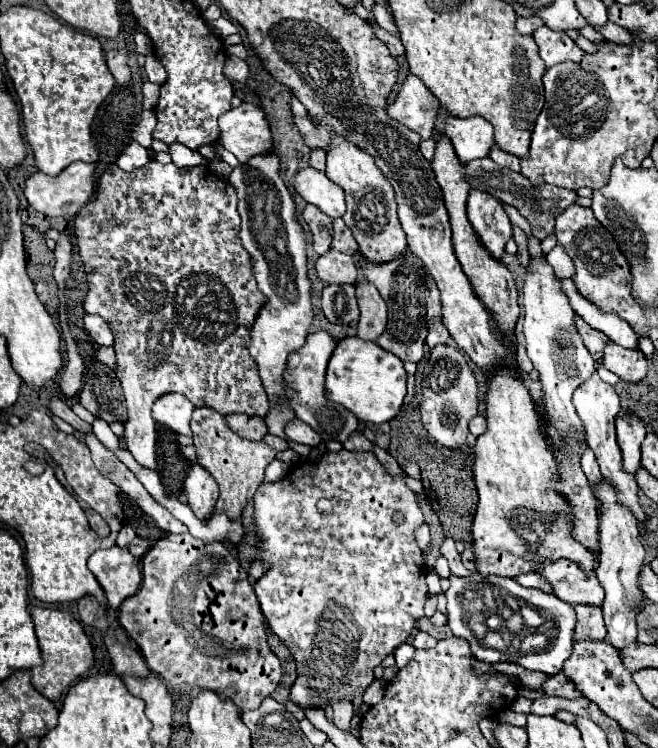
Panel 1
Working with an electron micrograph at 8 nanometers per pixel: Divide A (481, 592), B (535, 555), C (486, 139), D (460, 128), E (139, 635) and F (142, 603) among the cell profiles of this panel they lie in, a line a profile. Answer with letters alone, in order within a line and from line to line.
A
B
C D
E F

